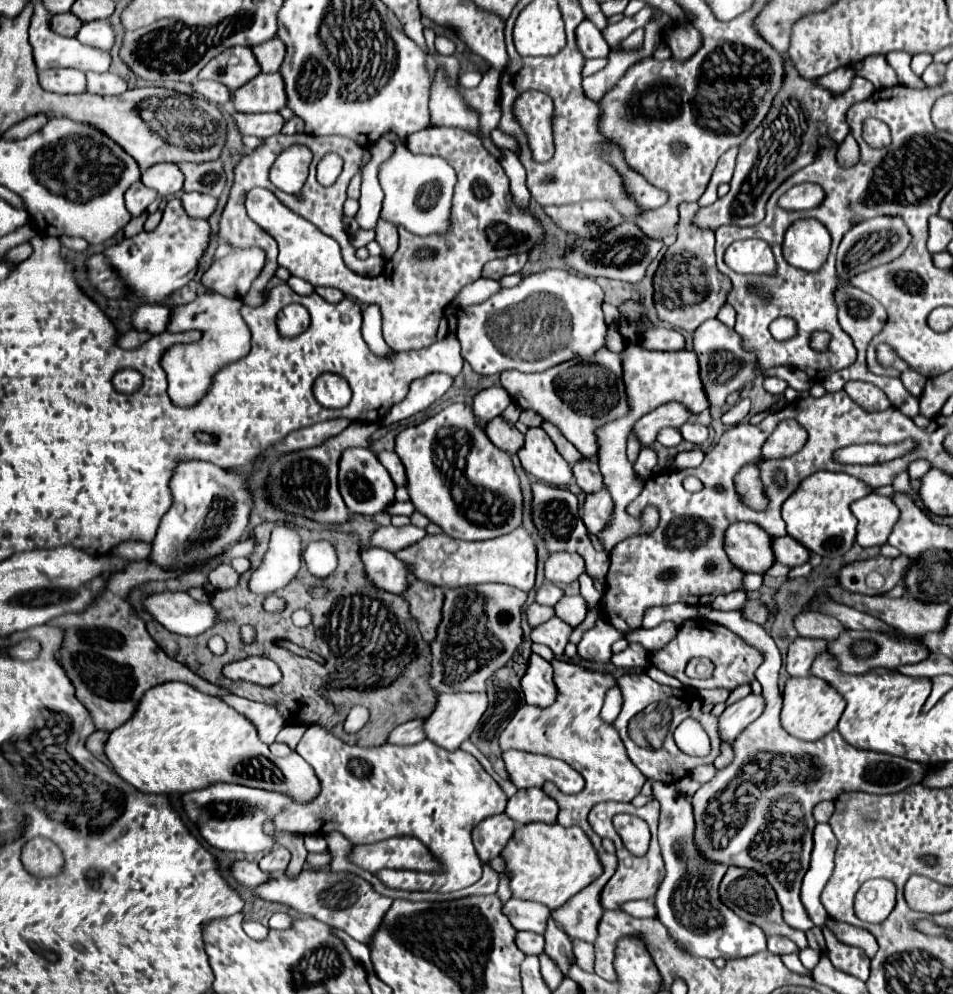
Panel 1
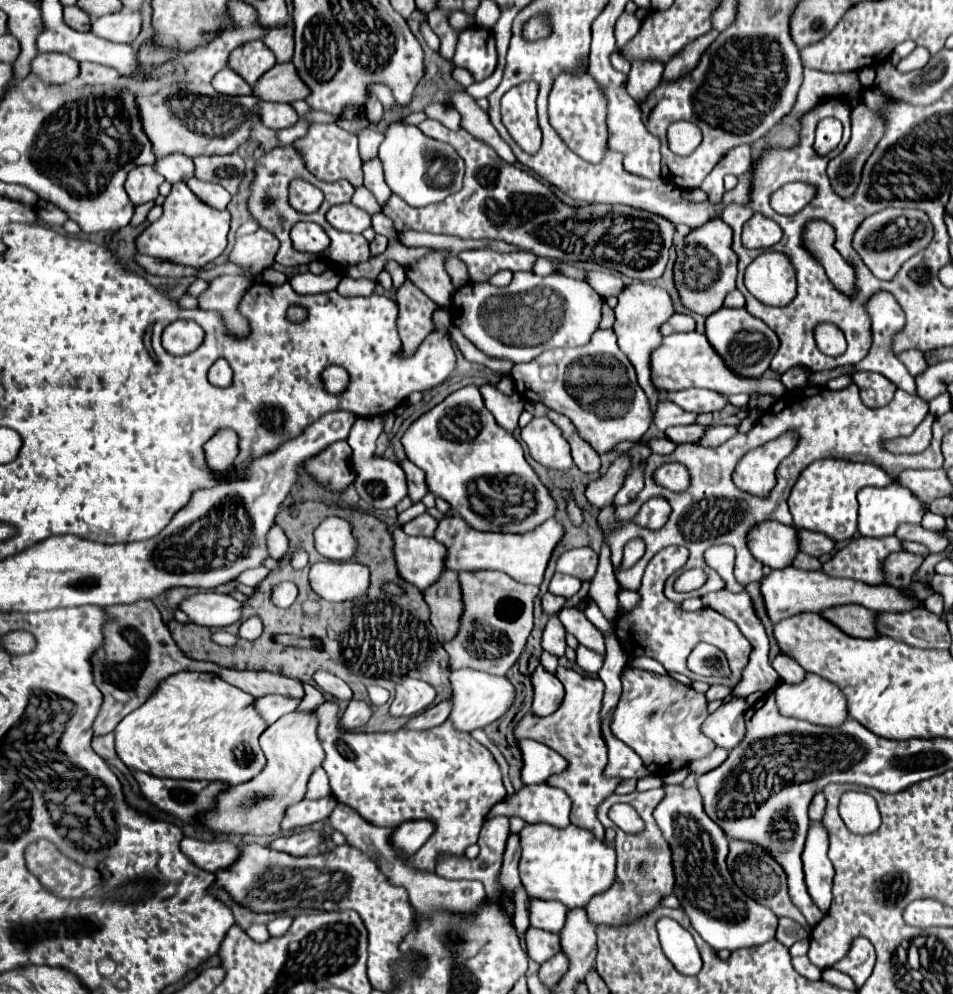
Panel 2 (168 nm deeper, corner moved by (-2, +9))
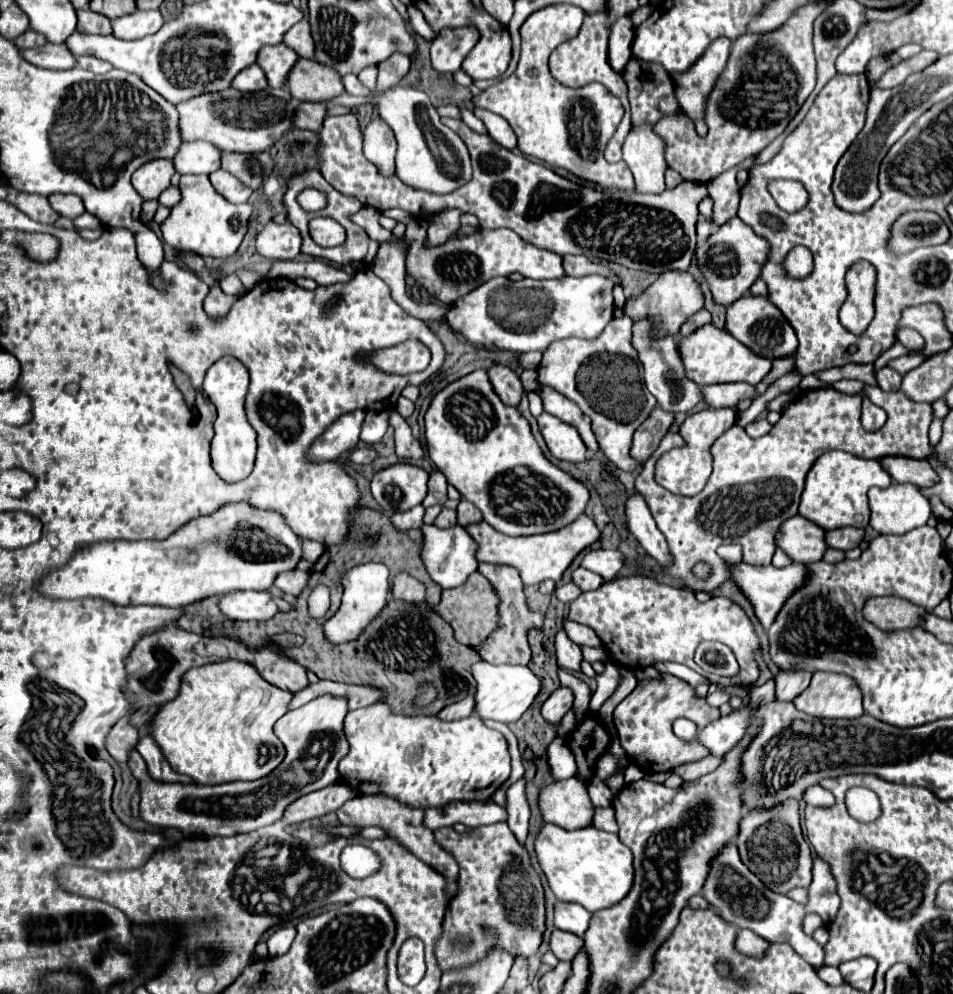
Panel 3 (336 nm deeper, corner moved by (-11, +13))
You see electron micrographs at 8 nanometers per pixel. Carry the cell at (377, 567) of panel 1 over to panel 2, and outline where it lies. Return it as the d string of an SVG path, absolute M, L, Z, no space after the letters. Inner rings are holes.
M395 528L393 532L393 554L399 576L419 590L431 586L445 568L443 544L435 542L433 538L407 536L401 528Z

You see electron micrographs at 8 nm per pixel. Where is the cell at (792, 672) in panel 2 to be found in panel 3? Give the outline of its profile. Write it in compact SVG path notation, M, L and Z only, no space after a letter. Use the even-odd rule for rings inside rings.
M778 672L776 680L776 700L792 702L810 682L810 672Z

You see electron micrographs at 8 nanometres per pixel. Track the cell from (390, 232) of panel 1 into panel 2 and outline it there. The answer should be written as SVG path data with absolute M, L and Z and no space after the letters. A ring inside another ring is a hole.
M375 158L375 160L367 162L367 164L363 164L363 174L365 174L363 186L377 198L379 206L383 208L385 202L389 200L389 196L391 196L391 190L389 190L389 186L387 186L385 180L383 180L383 168L381 168L379 158Z

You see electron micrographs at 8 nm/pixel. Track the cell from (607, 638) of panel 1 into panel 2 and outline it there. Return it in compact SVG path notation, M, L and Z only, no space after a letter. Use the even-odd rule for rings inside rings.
M583 644L577 646L577 664L587 672L587 674L597 674L603 666L605 658L597 652L593 652L591 648L585 648Z

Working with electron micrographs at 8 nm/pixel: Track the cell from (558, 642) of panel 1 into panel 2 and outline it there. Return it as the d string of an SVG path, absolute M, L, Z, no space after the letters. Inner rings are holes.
M551 616L545 624L545 630L543 630L543 650L555 654L555 656L563 656L565 654L565 630L563 630L563 624L559 622L557 616Z

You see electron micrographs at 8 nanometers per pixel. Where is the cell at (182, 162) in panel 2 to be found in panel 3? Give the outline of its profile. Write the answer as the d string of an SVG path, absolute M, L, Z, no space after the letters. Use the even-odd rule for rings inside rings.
M184 142L174 166L180 174L212 174L220 168L220 156L222 152L210 142Z

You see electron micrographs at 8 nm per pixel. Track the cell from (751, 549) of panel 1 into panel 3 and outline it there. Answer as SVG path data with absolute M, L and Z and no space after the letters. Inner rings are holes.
M794 516L784 522L784 526L780 526L780 534L776 534L776 544L794 562L800 564L822 560L824 552L828 550L826 532L818 524L802 516Z

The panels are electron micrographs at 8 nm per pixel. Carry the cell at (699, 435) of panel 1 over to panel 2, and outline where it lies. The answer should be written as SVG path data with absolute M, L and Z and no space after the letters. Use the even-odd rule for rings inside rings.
M665 398L659 400L657 412L655 412L655 424L659 430L665 430L667 426L689 426L697 422L695 412L685 412L673 402L667 402Z

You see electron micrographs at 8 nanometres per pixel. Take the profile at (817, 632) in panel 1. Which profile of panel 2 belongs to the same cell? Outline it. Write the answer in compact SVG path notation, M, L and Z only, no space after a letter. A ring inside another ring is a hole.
M847 604L847 606L835 606L819 612L825 620L835 624L839 630L843 630L847 636L853 638L875 638L875 614L873 610L867 610L859 604Z

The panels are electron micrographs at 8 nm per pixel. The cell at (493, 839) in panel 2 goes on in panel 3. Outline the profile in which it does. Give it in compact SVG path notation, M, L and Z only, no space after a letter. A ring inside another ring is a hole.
M506 824L478 826L468 832L456 832L450 826L434 832L438 844L454 854L460 864L458 894L448 902L442 936L434 944L434 956L442 972L466 968L488 956L490 950L500 948L512 956L530 958L542 944L546 930L544 886L540 874L530 864L530 854L516 840ZM458 936L468 936L472 944L466 950L454 946Z

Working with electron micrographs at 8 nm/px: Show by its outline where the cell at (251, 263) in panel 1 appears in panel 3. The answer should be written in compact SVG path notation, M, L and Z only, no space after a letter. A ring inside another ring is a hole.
M268 222L256 238L258 252L268 260L294 260L300 256L302 236L290 222L276 224Z

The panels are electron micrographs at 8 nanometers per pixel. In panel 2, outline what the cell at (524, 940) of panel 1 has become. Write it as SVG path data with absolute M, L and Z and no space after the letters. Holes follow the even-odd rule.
M529 928L525 932L525 942L527 942L527 954L529 958L533 958L535 962L545 962L547 958L551 958L553 954L557 954L561 950L559 946L559 936L545 932L545 930L535 930Z

